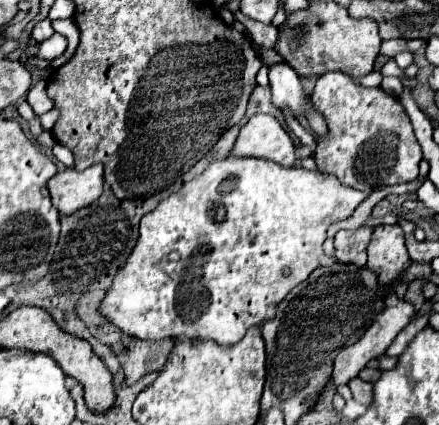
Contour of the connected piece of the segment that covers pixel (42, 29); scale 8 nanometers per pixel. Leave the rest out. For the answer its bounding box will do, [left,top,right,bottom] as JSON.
[31,20,53,42]

